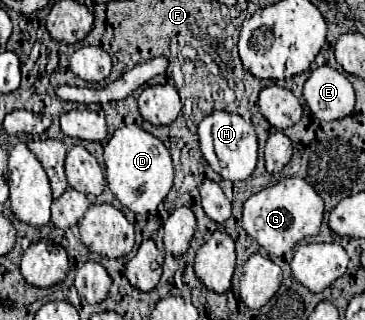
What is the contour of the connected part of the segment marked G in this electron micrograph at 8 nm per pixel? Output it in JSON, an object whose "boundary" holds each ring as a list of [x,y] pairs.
{"boundary":[[[291,176],[285,178],[261,192],[249,196],[243,206],[243,228],[245,232],[259,242],[271,256],[283,256],[297,242],[309,236],[317,236],[323,220],[323,198],[315,192],[311,184],[303,178]]]}

